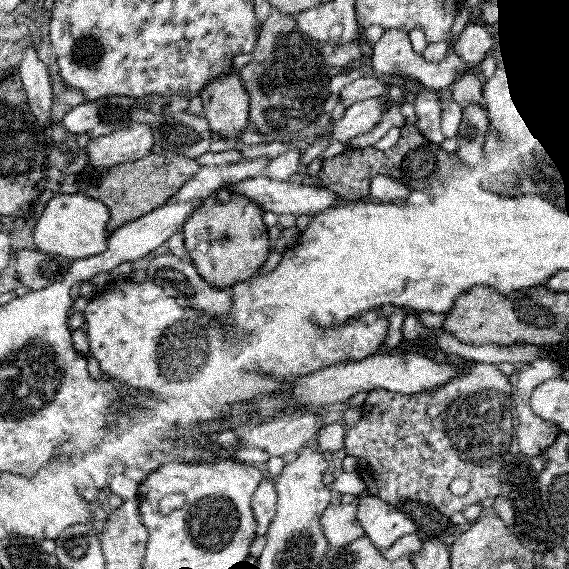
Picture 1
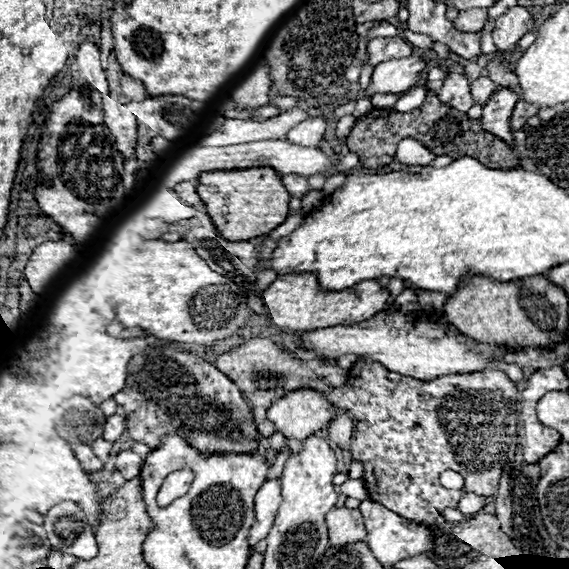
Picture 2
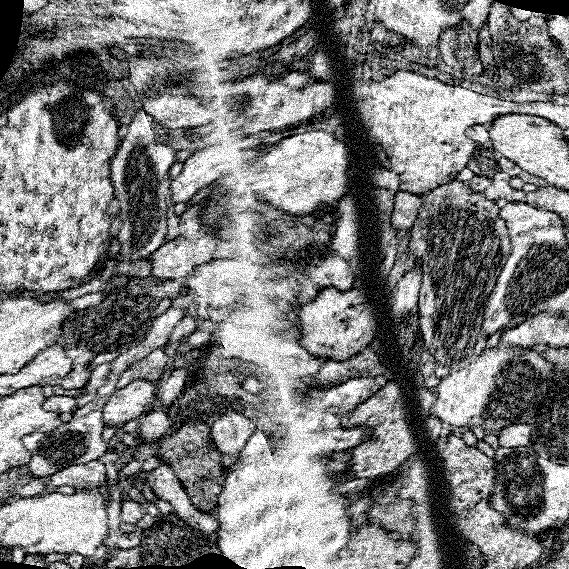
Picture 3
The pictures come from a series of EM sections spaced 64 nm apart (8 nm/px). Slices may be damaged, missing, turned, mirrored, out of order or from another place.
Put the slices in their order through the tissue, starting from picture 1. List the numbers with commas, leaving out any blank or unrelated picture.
1, 2, 3

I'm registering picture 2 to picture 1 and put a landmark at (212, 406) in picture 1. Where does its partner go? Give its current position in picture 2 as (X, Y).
(227, 378)

